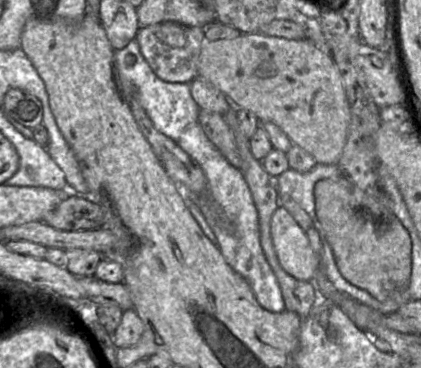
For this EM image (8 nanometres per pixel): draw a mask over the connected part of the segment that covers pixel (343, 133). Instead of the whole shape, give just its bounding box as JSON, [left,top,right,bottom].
[197,33,350,165]

